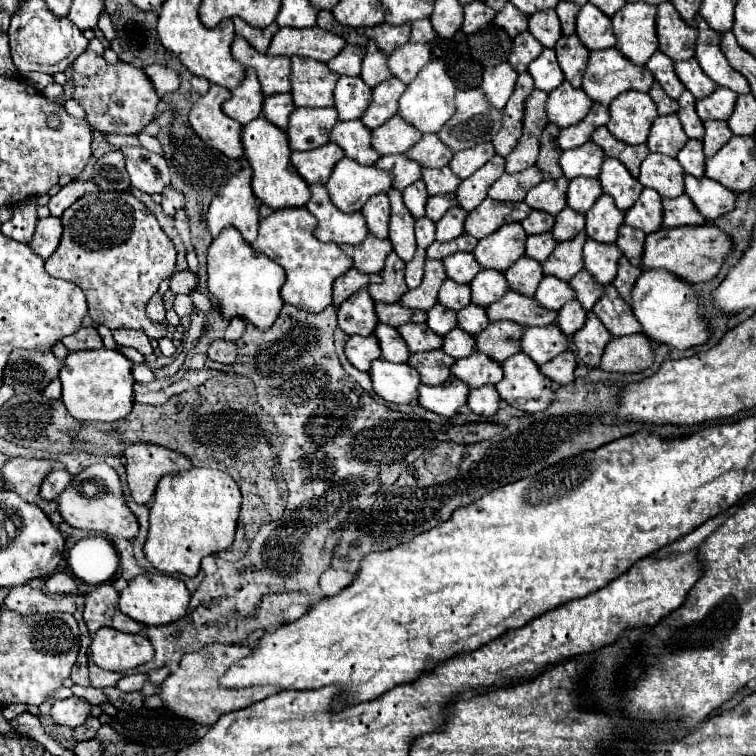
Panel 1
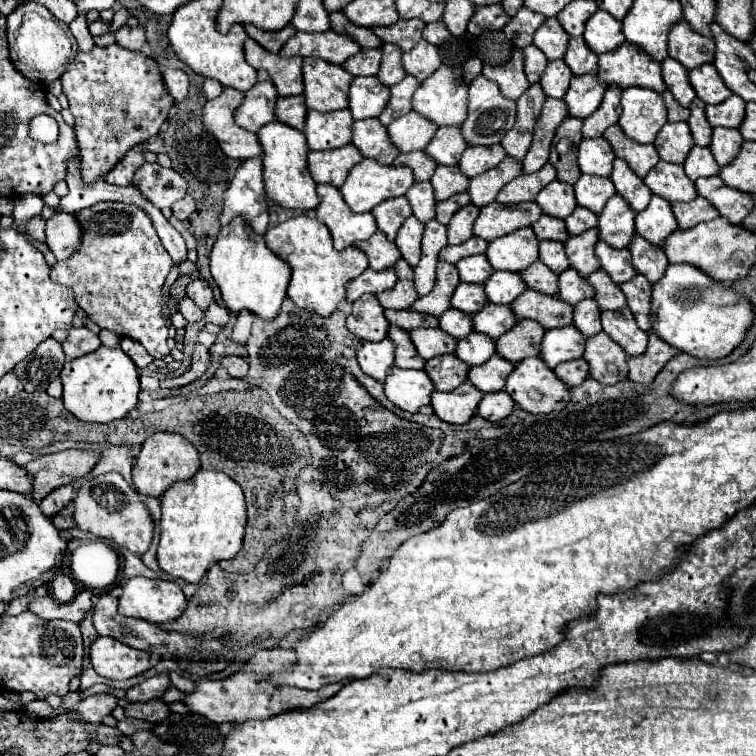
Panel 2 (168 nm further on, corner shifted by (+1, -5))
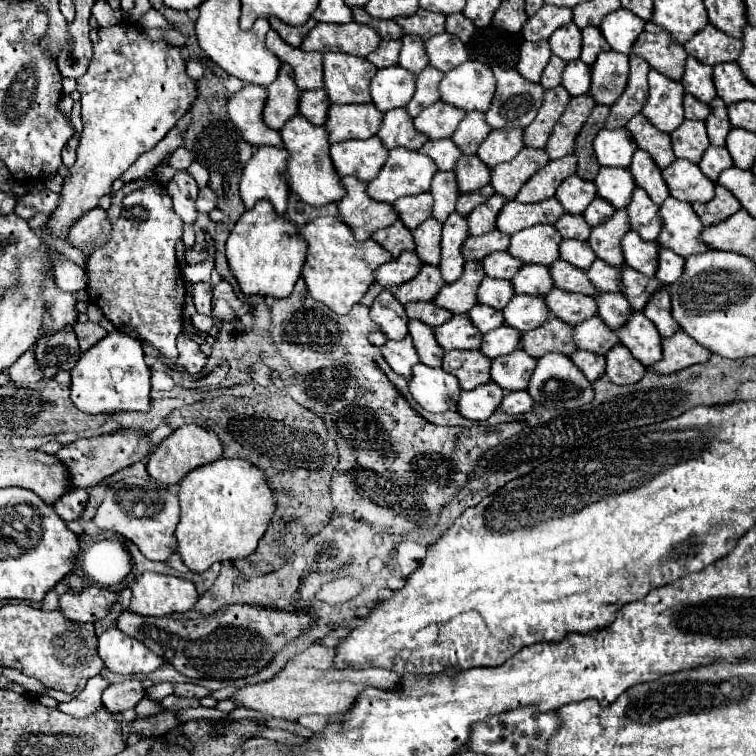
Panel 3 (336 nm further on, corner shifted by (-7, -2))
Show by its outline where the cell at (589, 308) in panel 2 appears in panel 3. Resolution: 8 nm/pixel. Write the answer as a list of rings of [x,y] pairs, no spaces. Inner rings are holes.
[[[603,292],[595,298],[597,302],[597,316],[611,328],[615,330],[629,318],[629,302],[625,302],[625,296],[621,292]]]

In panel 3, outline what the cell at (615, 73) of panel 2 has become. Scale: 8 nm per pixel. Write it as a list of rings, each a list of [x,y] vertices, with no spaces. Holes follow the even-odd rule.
[[[645,24],[645,30],[635,40],[629,56],[643,58],[653,70],[661,72],[667,78],[681,80],[683,68],[685,68],[685,50],[677,42],[669,42],[669,34],[661,30],[659,26]]]

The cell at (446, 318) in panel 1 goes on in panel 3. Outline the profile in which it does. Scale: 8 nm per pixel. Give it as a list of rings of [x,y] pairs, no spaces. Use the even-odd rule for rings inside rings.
[[[475,304],[469,312],[467,312],[469,320],[473,322],[473,326],[485,334],[493,328],[499,328],[503,322],[501,322],[501,312],[499,310],[493,310],[491,306],[485,306],[485,304]]]

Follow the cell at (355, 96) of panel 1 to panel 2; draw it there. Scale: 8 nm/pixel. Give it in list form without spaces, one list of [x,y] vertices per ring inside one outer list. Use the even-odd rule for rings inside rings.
[[[355,77],[349,89],[349,109],[353,119],[379,117],[389,103],[389,87],[381,85],[377,77]]]

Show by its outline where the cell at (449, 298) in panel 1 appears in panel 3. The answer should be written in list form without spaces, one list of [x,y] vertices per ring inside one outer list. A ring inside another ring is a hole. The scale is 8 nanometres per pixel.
[[[483,278],[483,282],[477,288],[477,302],[493,306],[495,310],[503,310],[509,298],[513,298],[513,288],[509,280]]]

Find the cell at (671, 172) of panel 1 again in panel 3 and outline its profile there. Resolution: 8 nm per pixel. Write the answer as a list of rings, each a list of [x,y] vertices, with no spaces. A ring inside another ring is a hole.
[[[675,160],[663,172],[671,196],[683,202],[709,202],[715,194],[715,182],[701,174],[699,166],[689,160]]]

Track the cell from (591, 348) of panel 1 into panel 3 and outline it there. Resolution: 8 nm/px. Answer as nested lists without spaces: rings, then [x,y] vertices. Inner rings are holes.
[[[615,344],[605,354],[605,360],[607,360],[605,374],[609,376],[609,380],[613,384],[633,384],[633,382],[639,382],[645,376],[645,372],[647,372],[647,368],[623,344]]]

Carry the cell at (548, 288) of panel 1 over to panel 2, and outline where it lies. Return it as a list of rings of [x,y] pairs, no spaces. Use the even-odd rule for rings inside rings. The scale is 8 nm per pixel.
[[[567,269],[559,275],[559,299],[569,301],[571,305],[577,305],[579,301],[593,297],[593,287],[587,279],[583,279],[575,269]]]

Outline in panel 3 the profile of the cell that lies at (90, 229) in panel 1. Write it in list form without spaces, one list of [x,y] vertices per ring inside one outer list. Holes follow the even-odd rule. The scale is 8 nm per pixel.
[[[153,176],[129,182],[115,192],[107,218],[113,226],[111,238],[85,264],[89,302],[99,304],[103,316],[117,330],[153,344],[165,358],[175,362],[179,358],[175,338],[183,330],[183,302],[187,294],[175,260],[175,242],[181,238],[183,222],[173,214],[169,194],[153,182]]]

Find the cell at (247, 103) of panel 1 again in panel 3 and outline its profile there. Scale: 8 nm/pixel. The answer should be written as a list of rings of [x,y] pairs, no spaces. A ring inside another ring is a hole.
[[[281,66],[279,76],[273,84],[267,86],[267,100],[263,106],[263,122],[265,126],[279,130],[289,118],[297,114],[301,92],[295,88],[293,74],[289,66]]]

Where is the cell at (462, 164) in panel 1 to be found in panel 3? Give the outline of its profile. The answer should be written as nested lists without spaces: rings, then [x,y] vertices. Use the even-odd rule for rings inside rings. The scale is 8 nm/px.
[[[495,130],[491,132],[477,150],[481,162],[487,168],[495,168],[497,164],[509,162],[523,148],[523,130]]]

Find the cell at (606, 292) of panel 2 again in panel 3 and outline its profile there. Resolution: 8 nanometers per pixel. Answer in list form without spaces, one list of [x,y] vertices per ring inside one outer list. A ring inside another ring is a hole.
[[[625,264],[619,268],[619,274],[621,274],[621,284],[623,284],[621,292],[635,310],[643,310],[651,294],[663,286],[661,282],[657,282],[657,278],[645,278],[643,274],[637,274],[637,270]]]

